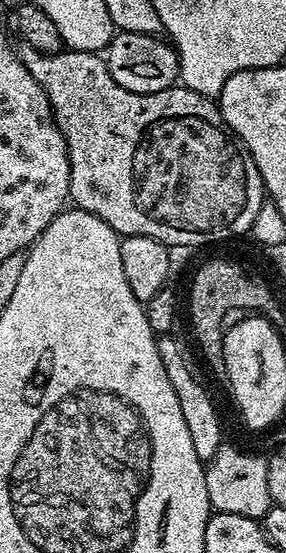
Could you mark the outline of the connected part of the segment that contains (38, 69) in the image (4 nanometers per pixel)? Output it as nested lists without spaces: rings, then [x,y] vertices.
[[[26,44],[19,46],[20,61],[38,79],[38,83],[46,91],[48,101],[52,105],[52,114],[56,116],[56,126],[60,128],[61,135],[66,139],[68,158],[70,159],[70,187],[68,195],[75,208],[86,211],[90,215],[98,215],[102,223],[106,223],[121,238],[134,235],[146,235],[150,239],[158,239],[162,244],[175,247],[175,245],[208,245],[211,241],[228,241],[239,233],[247,234],[252,228],[254,217],[266,198],[264,184],[260,178],[258,167],[248,153],[247,147],[236,140],[236,134],[224,122],[220,113],[219,104],[213,98],[203,97],[194,91],[183,87],[173,87],[154,91],[153,93],[135,93],[126,91],[110,75],[107,60],[94,53],[77,53],[75,51],[61,51],[55,53],[39,53],[34,47]]]

